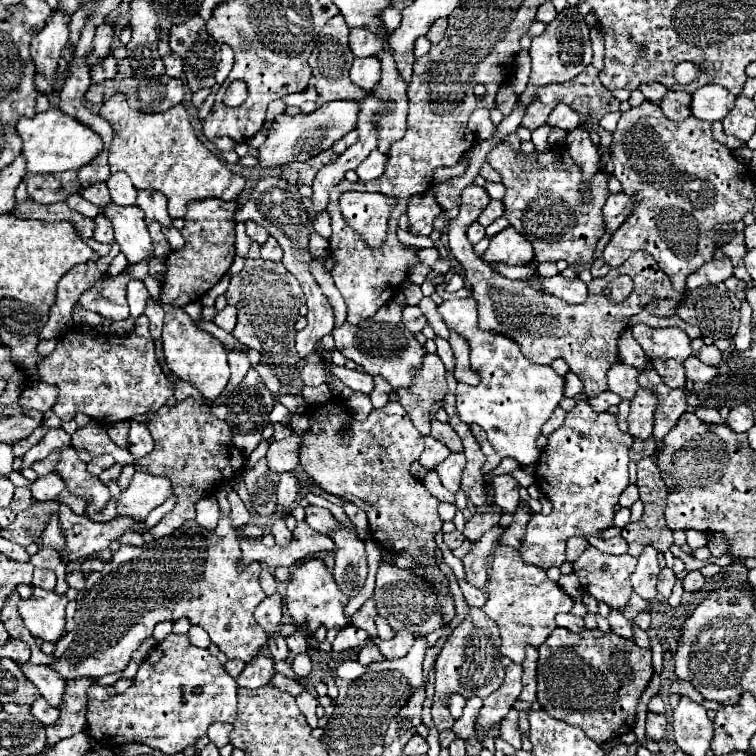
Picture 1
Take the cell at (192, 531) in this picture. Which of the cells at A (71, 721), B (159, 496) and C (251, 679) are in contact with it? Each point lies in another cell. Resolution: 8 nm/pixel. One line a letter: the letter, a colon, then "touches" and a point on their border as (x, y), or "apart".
A: touches (80, 677)
B: apart
C: touches (255, 657)

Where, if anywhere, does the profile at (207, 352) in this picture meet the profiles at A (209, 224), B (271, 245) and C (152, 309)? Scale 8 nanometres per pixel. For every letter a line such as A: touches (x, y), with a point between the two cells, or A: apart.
A: touches (171, 305)
B: apart
C: touches (163, 320)

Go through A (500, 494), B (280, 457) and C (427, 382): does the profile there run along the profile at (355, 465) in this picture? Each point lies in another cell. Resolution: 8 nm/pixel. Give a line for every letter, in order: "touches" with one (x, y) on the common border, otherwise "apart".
A: apart
B: touches (300, 448)
C: touches (408, 416)

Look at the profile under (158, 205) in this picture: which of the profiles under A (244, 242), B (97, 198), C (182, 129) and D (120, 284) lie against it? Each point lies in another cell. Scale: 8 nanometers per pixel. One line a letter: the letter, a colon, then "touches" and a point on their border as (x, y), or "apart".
A: apart
B: apart
C: touches (164, 197)
D: apart

